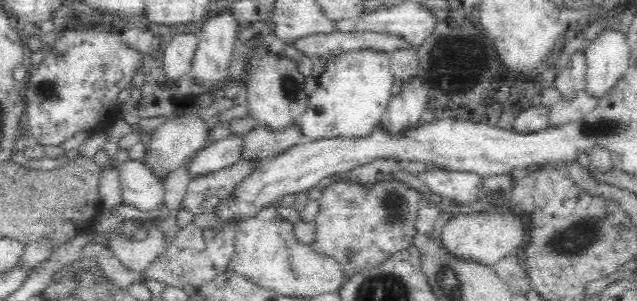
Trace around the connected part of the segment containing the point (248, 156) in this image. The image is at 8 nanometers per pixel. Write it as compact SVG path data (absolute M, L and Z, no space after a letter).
M263 126L251 128L249 132L241 135L243 146L241 146L241 152L239 152L239 161L263 162L275 158L288 148L293 147L299 136L298 128L285 129L279 133L273 133L271 129Z

